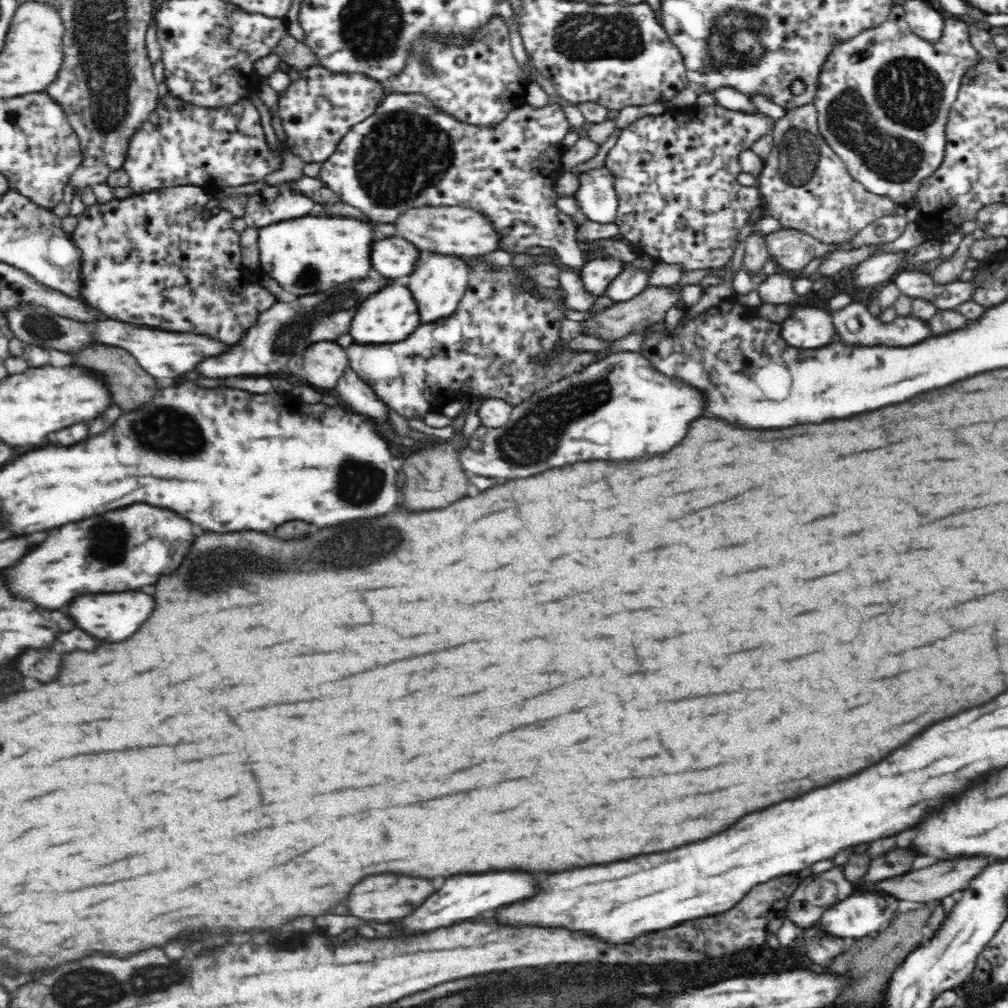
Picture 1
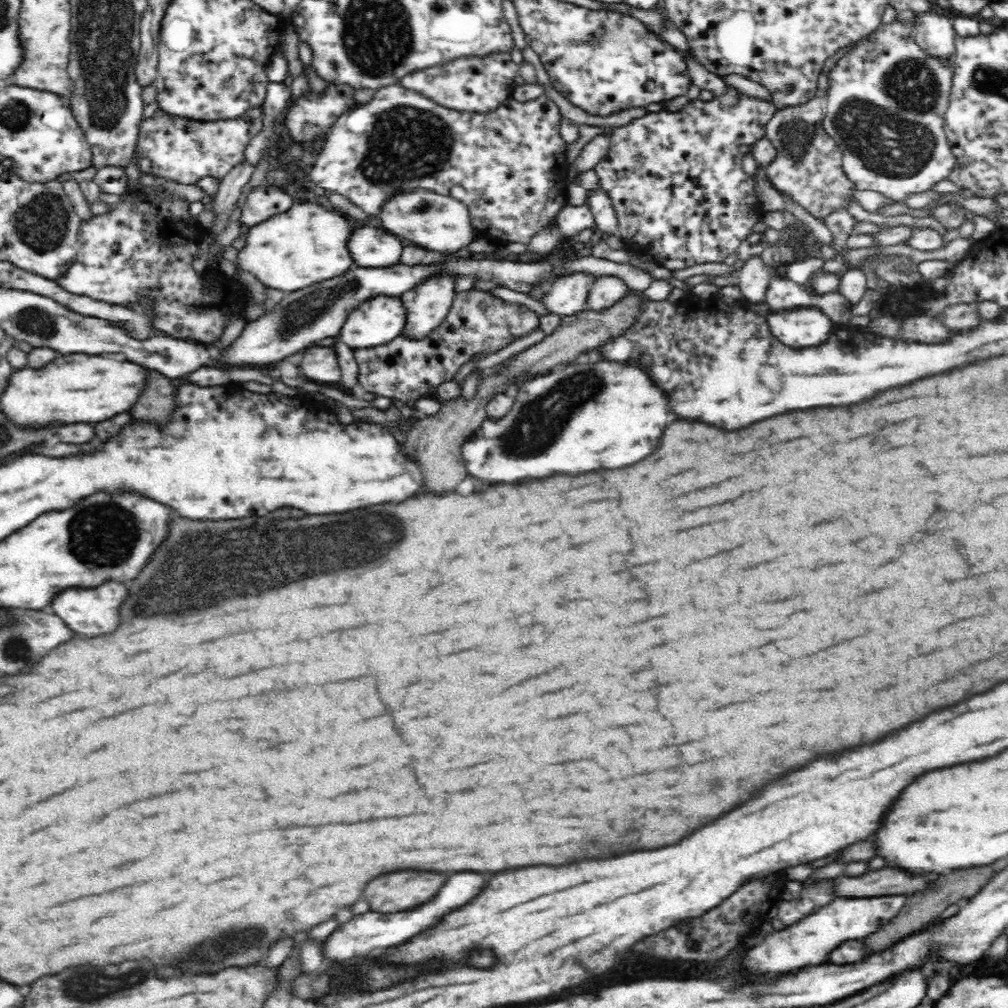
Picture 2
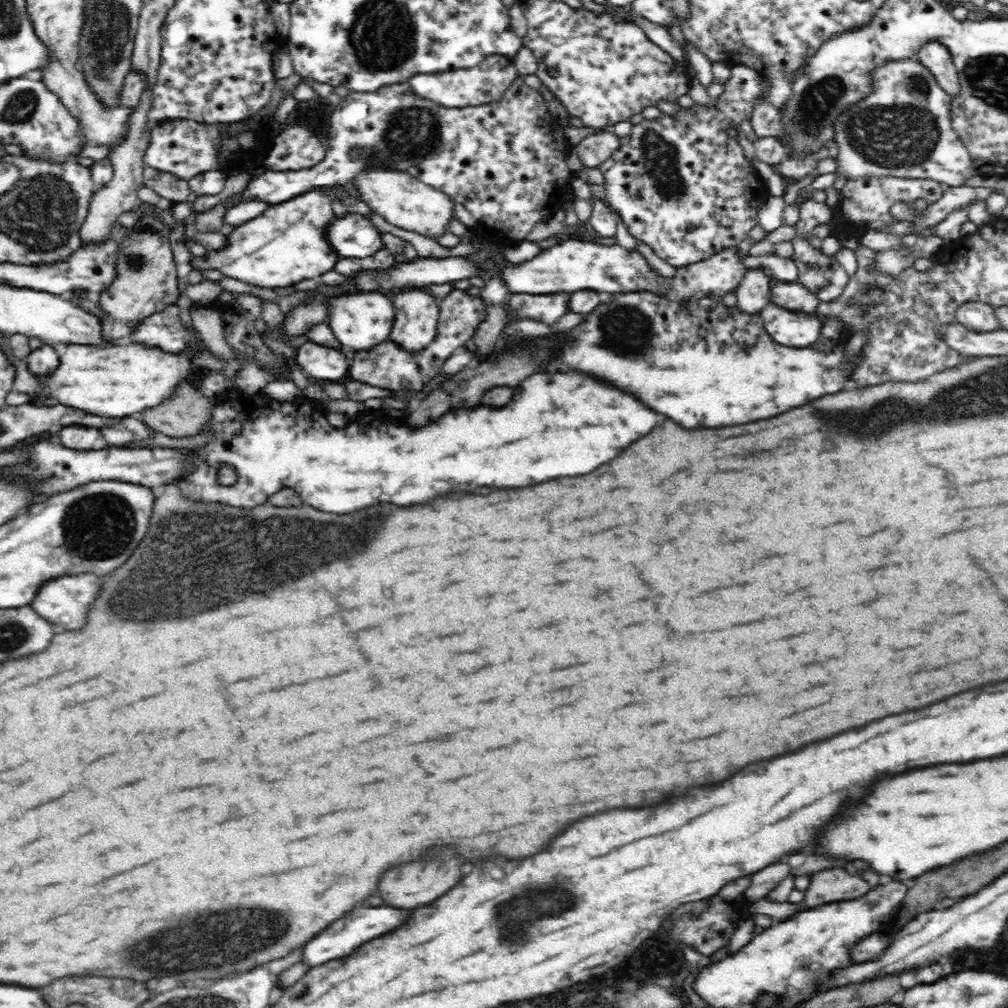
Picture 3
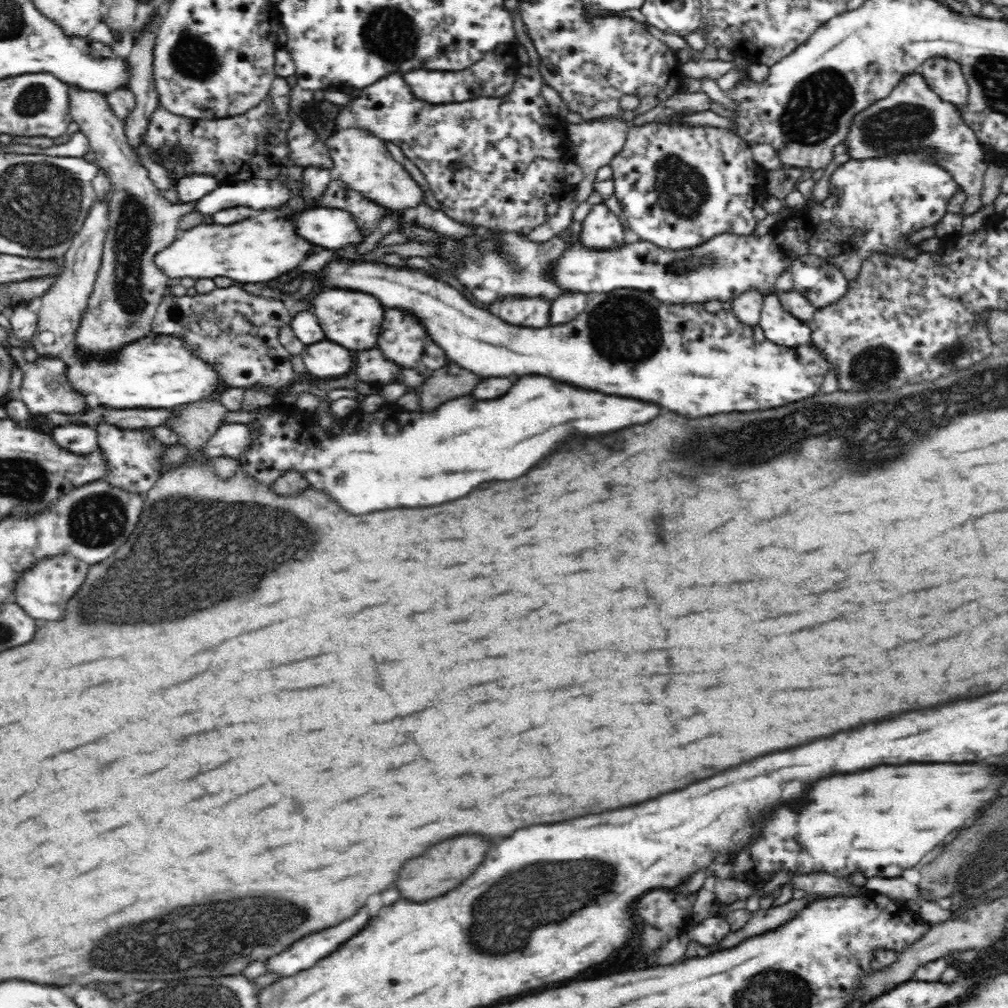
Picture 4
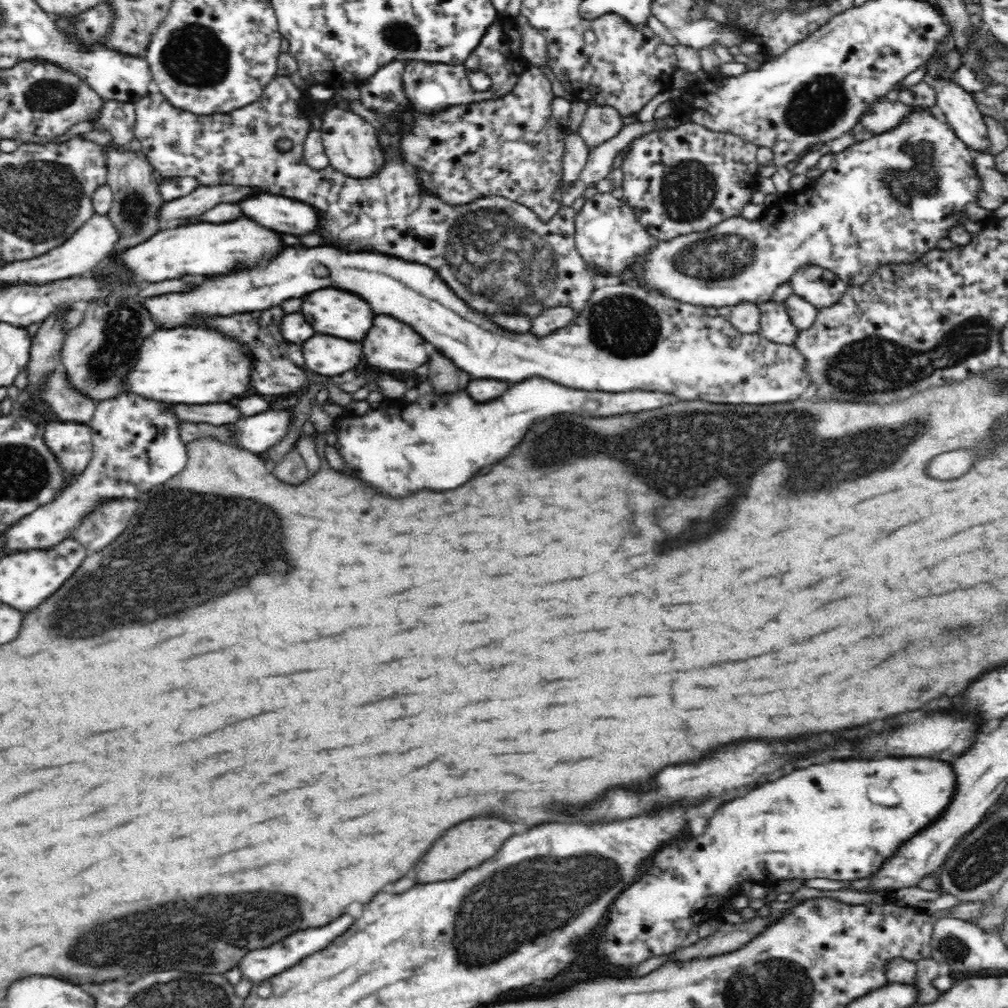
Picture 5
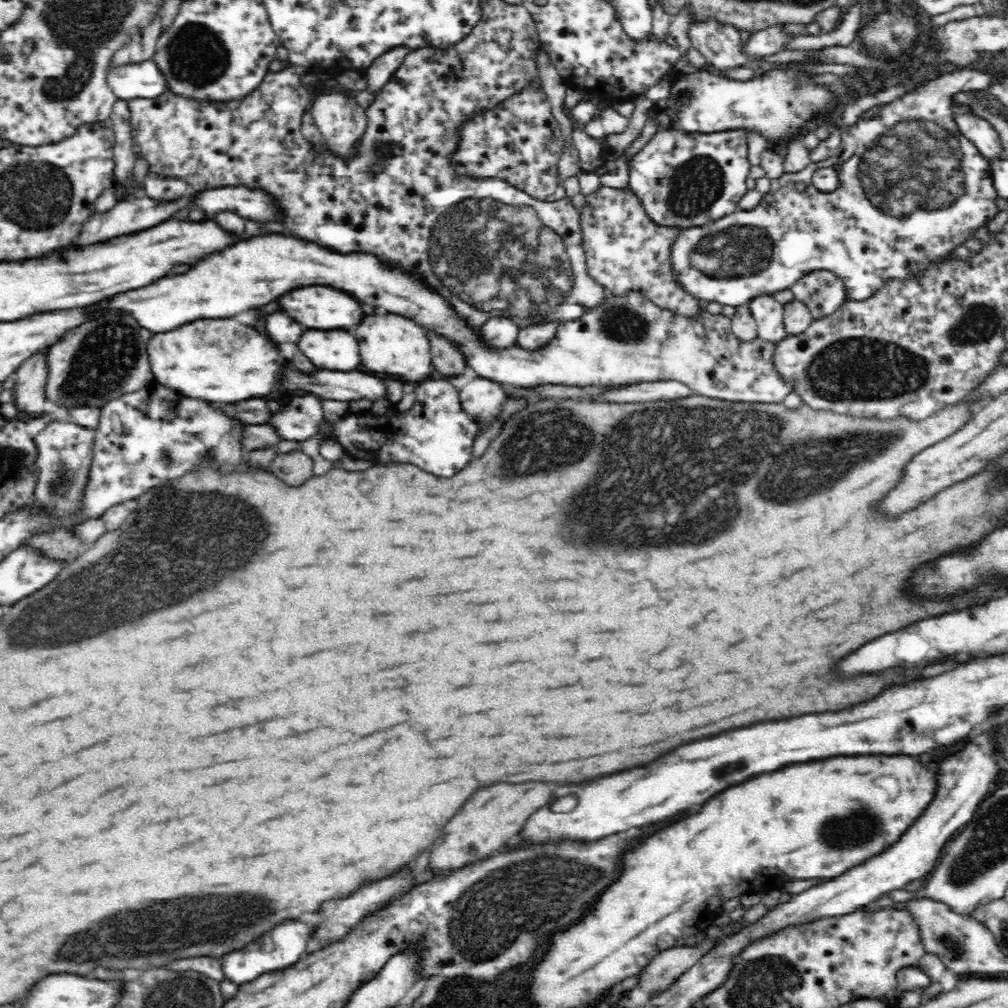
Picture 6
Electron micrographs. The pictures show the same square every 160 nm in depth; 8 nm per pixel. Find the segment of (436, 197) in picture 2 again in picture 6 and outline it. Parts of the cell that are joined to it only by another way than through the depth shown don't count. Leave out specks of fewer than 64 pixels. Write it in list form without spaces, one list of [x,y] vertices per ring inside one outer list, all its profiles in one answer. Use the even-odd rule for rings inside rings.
[[[315,92],[309,112],[323,136],[323,142],[336,155],[347,157],[366,130],[365,110],[354,96],[340,92]]]

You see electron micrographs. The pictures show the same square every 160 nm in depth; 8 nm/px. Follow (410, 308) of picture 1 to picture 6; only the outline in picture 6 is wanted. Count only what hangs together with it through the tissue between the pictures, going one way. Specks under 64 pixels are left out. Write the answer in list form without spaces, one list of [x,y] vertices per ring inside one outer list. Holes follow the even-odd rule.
[[[304,286],[290,290],[288,294],[280,294],[276,304],[282,312],[286,312],[296,322],[304,324],[306,328],[348,328],[352,322],[358,320],[358,304],[348,294],[342,294],[330,286]]]

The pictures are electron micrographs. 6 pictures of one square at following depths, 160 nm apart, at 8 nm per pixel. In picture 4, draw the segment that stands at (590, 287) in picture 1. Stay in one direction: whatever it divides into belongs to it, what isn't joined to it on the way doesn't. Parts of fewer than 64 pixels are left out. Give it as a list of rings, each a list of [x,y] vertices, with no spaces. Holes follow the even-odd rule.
[[[506,296],[497,302],[496,315],[508,324],[520,327],[550,326],[551,301],[534,296]]]

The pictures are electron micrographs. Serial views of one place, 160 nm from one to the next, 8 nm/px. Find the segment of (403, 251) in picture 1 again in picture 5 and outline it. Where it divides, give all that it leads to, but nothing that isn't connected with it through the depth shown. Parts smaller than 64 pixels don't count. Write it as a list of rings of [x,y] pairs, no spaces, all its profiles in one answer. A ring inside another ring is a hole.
[[[262,190],[252,196],[244,196],[236,202],[242,214],[264,228],[276,232],[302,234],[313,232],[317,225],[315,210],[296,200],[288,199]]]

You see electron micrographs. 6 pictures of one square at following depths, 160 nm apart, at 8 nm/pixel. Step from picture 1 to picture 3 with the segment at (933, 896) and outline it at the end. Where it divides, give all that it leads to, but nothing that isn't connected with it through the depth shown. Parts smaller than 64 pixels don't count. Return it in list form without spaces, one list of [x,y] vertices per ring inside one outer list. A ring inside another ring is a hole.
[[[842,868],[822,870],[822,872],[812,876],[810,888],[799,906],[805,910],[828,902],[854,900],[854,898],[860,898],[874,888],[868,884],[871,884],[869,880],[866,882],[858,876],[850,876]]]

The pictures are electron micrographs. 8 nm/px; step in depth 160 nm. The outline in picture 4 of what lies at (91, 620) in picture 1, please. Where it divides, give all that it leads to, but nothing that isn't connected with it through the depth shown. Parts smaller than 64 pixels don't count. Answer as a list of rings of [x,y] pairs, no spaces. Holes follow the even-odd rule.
[[[70,555],[38,560],[36,564],[32,564],[30,570],[26,569],[27,571],[22,573],[22,578],[18,576],[20,582],[15,586],[16,592],[12,600],[32,618],[43,621],[58,620],[58,616],[62,616],[62,610],[66,610],[66,602],[70,600],[70,596],[74,596],[74,588],[82,586],[82,578],[86,578],[90,567],[88,563]]]

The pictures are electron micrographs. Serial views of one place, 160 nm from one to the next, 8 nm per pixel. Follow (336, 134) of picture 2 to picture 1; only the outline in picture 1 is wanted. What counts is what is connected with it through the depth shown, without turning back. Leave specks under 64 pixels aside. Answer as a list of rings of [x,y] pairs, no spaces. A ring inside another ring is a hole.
[[[394,92],[394,94],[388,95],[386,100],[383,100],[382,104],[378,105],[378,108],[369,117],[366,117],[366,120],[352,126],[346,133],[346,136],[342,137],[341,141],[337,144],[337,149],[330,155],[328,160],[323,162],[318,178],[321,179],[322,184],[335,192],[342,203],[360,208],[363,214],[374,224],[379,222],[382,224],[396,224],[398,216],[402,216],[402,212],[406,212],[411,206],[448,207],[458,205],[473,208],[490,220],[493,228],[495,228],[498,235],[502,238],[502,250],[513,254],[520,254],[528,246],[542,246],[542,248],[546,249],[552,248],[552,250],[557,252],[558,258],[563,262],[565,268],[577,270],[578,268],[582,268],[586,261],[582,258],[582,250],[578,247],[577,234],[574,223],[572,223],[572,217],[563,213],[555,206],[558,197],[557,192],[554,191],[554,184],[556,184],[557,178],[564,171],[561,161],[561,156],[563,155],[561,142],[569,130],[569,123],[564,109],[553,102],[542,108],[538,108],[538,110],[534,110],[534,107],[528,106],[528,104],[516,107],[509,112],[509,115],[500,124],[494,125],[494,128],[479,128],[479,126],[468,125],[465,122],[454,119],[452,115],[442,113],[442,111],[434,107],[434,104],[430,103],[430,100],[426,100],[422,95]]]

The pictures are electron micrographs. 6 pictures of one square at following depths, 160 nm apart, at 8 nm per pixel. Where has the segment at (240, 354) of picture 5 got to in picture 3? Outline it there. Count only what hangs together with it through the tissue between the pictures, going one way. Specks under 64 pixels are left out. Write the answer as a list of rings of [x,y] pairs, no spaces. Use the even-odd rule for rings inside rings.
[[[196,338],[179,354],[166,354],[160,348],[148,348],[142,344],[111,346],[112,348],[80,344],[57,346],[60,364],[52,372],[52,376],[46,378],[34,378],[28,370],[27,361],[16,360],[12,390],[5,400],[7,406],[36,405],[32,404],[32,400],[38,400],[36,396],[44,396],[52,402],[50,406],[62,404],[96,416],[137,416],[146,408],[158,407],[160,402],[170,398],[174,394],[174,388],[180,382],[188,380],[192,359],[207,350],[204,343]]]

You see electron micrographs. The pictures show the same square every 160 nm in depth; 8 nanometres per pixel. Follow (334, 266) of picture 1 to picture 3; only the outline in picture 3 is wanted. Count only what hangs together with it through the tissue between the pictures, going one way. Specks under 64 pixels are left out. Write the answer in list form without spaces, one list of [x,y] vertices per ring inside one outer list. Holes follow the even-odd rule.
[[[319,189],[302,193],[294,200],[278,204],[266,210],[262,216],[238,226],[228,236],[228,246],[218,252],[208,252],[206,258],[194,258],[198,270],[220,270],[230,278],[254,284],[262,288],[284,288],[302,280],[322,276],[334,270],[338,260],[334,248],[326,240],[326,230],[334,219],[331,200],[323,197]]]

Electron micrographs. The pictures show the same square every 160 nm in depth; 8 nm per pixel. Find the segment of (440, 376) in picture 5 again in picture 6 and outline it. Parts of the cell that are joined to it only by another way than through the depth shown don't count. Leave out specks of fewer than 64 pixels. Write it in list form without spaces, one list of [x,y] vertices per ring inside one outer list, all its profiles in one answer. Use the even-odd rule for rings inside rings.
[[[436,329],[425,330],[432,351],[432,364],[443,374],[462,374],[466,370],[466,356],[460,349],[459,342],[449,340],[446,336],[438,334]]]

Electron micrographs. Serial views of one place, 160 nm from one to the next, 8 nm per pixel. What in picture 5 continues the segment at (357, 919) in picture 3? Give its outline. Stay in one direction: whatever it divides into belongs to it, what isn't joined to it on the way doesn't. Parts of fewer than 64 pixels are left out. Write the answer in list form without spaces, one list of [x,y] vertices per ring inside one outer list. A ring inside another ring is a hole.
[[[338,916],[336,920],[332,920],[330,924],[318,926],[318,928],[306,928],[306,930],[298,930],[294,934],[289,934],[282,940],[274,941],[274,944],[264,948],[257,948],[247,952],[239,961],[238,968],[242,972],[242,978],[250,980],[250,982],[259,983],[268,977],[274,976],[274,973],[282,972],[288,967],[294,966],[302,958],[306,958],[313,952],[326,948],[334,938],[346,932],[347,928],[354,922],[350,916]]]

